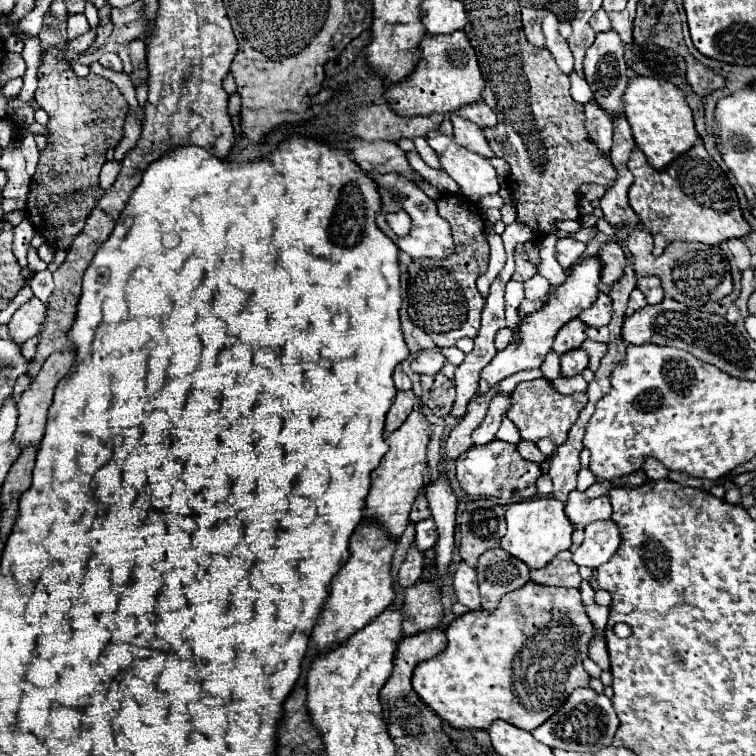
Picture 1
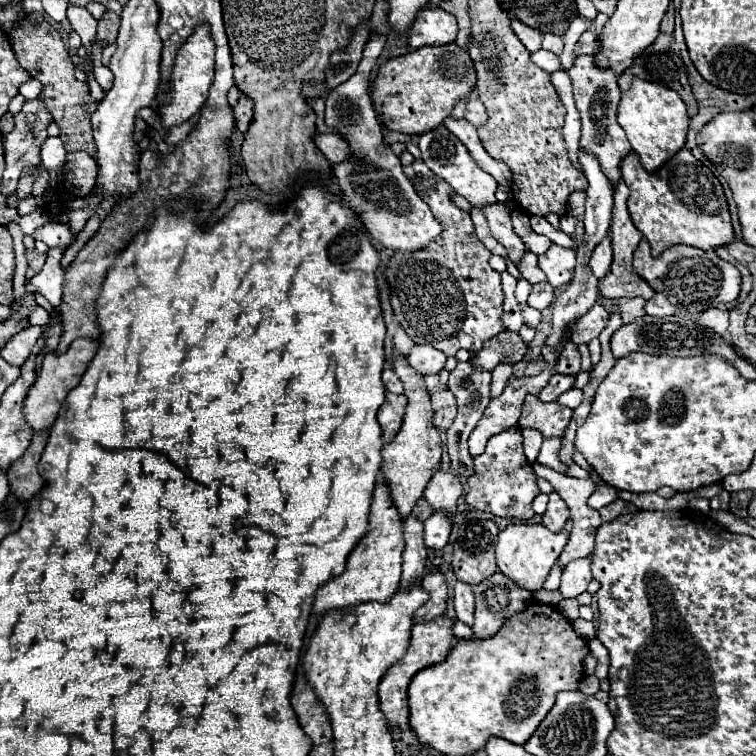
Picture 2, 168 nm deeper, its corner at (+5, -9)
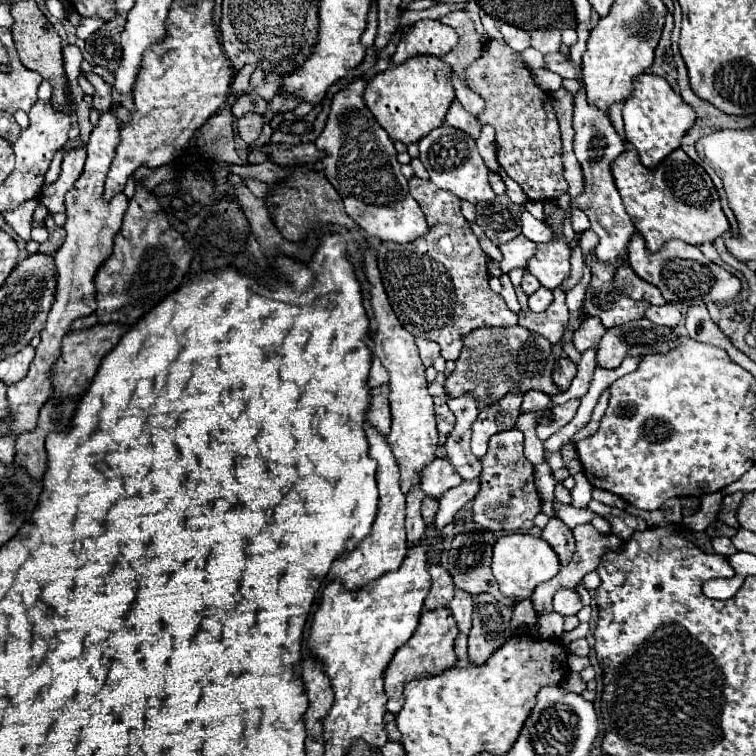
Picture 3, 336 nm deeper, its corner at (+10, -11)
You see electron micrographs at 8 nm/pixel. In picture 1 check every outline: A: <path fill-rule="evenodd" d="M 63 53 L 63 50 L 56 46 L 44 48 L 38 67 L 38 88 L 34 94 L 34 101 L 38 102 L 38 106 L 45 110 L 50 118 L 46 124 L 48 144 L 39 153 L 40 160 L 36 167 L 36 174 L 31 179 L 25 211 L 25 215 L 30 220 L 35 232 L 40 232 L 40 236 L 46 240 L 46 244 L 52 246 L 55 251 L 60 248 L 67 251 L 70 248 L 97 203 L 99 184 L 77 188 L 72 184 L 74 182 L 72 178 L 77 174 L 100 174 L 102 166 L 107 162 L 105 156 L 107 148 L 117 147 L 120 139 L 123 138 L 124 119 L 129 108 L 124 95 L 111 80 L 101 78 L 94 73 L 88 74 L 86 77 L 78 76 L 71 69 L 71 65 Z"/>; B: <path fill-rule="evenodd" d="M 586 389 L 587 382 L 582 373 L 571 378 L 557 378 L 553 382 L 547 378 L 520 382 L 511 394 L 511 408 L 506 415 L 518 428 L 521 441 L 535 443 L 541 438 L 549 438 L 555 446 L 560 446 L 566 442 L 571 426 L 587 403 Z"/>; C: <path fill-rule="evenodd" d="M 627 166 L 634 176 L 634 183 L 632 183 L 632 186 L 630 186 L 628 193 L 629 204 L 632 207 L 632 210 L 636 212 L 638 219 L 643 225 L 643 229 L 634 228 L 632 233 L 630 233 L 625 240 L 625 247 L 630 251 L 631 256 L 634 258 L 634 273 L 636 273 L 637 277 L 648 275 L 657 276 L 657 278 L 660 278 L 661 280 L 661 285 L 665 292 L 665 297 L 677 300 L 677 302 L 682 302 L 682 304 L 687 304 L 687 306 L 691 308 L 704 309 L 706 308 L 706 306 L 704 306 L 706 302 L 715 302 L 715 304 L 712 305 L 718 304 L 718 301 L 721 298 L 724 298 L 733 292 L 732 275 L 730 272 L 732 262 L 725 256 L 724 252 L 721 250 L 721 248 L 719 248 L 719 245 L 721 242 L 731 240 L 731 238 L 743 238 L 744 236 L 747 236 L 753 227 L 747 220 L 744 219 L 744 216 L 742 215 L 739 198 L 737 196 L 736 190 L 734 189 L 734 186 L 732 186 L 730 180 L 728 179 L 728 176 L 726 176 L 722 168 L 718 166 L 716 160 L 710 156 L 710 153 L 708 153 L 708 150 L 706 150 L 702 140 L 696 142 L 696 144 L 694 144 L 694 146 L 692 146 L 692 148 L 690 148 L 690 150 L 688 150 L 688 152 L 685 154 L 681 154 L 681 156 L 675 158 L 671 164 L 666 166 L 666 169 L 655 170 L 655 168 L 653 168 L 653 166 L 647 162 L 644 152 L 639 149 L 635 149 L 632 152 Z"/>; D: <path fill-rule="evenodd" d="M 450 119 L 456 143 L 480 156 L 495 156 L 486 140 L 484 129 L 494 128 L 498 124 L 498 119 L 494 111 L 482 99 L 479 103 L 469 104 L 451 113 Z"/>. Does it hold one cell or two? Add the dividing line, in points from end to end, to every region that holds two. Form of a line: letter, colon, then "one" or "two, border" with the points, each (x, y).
A: one
B: two, border (551, 382), (555, 389), (565, 394), (578, 390), (585, 391)
C: two, border (643, 229), (652, 238), (655, 255), (677, 240), (718, 245)
D: two, border (456, 113), (470, 121), (483, 129)

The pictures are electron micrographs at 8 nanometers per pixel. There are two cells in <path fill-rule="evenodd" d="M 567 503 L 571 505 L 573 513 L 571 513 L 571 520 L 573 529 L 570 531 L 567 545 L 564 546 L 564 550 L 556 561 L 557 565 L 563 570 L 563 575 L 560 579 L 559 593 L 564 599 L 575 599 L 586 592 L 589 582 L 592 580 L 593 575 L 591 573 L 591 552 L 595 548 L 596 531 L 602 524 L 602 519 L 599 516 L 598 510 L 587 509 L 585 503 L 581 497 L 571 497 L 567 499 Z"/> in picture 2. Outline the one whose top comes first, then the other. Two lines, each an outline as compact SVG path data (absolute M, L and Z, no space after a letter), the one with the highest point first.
M571 497L567 499L567 503L573 509L571 513L573 529L570 531L567 545L556 561L561 569L565 569L565 566L574 559L591 556L595 548L596 531L602 524L598 510L587 509L585 505L581 505L585 503L581 497Z
M590 556L574 559L562 570L561 585L558 590L564 599L575 599L586 592L589 582L593 578Z

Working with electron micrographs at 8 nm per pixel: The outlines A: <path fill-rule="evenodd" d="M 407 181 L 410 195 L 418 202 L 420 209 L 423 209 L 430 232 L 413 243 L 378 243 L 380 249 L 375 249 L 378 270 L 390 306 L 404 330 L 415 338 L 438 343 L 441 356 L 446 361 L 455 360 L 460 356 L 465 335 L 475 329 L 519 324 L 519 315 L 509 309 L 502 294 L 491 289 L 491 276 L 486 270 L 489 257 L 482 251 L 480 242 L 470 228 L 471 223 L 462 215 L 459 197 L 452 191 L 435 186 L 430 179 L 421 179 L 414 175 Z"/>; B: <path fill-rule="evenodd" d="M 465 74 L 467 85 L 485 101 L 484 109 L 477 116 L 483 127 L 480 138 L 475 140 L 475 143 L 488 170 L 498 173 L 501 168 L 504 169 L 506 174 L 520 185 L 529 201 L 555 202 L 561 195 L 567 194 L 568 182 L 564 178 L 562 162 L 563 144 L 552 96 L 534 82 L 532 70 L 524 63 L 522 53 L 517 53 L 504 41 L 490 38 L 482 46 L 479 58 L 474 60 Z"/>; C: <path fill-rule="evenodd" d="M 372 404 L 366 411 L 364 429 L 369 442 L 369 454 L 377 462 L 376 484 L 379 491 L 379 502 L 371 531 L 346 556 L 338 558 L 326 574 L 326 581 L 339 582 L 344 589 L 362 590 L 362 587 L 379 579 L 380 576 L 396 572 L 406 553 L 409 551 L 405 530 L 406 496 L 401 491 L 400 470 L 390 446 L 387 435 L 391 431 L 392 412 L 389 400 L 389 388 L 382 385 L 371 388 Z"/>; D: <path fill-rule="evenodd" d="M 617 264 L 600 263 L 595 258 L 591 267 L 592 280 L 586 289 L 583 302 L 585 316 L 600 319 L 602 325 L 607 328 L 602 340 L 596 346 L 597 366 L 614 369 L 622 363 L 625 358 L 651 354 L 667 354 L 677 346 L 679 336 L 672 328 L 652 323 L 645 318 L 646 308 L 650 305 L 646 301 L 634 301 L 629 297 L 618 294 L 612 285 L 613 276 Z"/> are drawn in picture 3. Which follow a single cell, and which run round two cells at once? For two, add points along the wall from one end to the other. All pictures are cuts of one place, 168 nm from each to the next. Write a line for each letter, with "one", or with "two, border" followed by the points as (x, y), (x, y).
A: one
B: two, border (483, 125), (489, 125), (494, 130), (495, 157), (500, 168)
C: two, border (365, 422), (375, 430), (385, 437)
D: two, border (644, 318), (629, 320), (623, 324), (607, 328)

